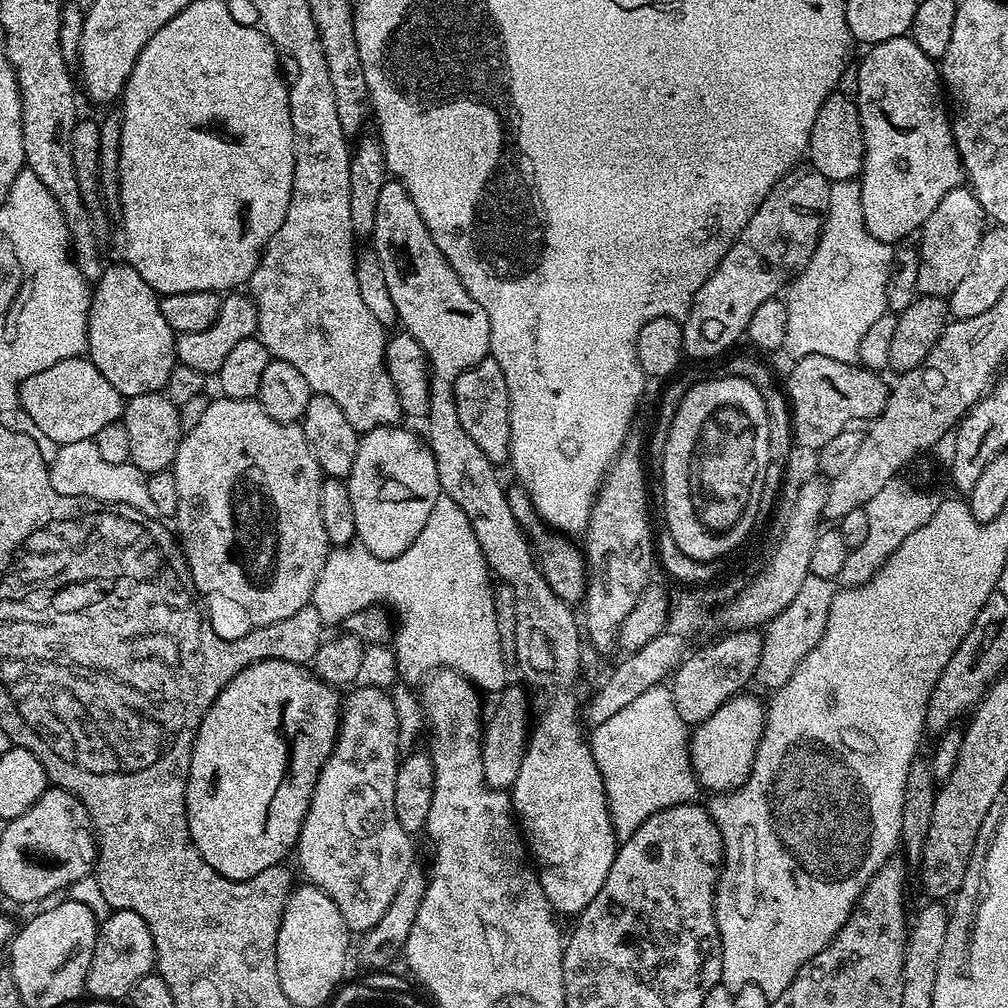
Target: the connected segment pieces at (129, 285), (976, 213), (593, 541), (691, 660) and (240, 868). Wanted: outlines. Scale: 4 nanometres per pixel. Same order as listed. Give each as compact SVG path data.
M126 262L109 263L104 273L94 281L92 301L88 311L88 351L86 356L106 378L115 390L124 398L138 394L159 392L170 378L170 370L177 366L176 358L177 333L170 330L166 318L162 318L160 296L152 287Z
M961 186L950 190L950 194L946 194L938 206L934 206L930 218L926 218L926 222L918 229L920 261L917 293L947 298L970 270L970 262L974 262L974 250L978 250L978 242L984 237L985 231L986 217L971 187Z
M625 443L620 449L620 455L612 461L608 471L604 473L604 483L601 484L596 500L592 503L588 527L582 533L582 551L586 557L588 569L588 585L584 588L584 616L582 612L582 628L586 633L586 640L593 644L600 652L608 652L617 647L620 638L620 627L626 622L626 614L634 610L644 589L649 587L652 576L652 552L654 556L654 531L652 520L648 517L648 484L644 481L646 464L642 459L642 452L632 445Z
M756 630L729 631L721 640L705 646L701 652L687 657L672 673L670 687L674 706L684 723L689 726L700 724L714 710L718 710L733 696L743 693L748 683L753 683L758 670L758 658L762 658L763 635Z
M259 660L246 670L234 674L230 682L224 684L224 688L214 698L210 710L202 718L202 722L196 731L196 741L192 743L192 757L190 758L190 770L188 771L188 785L184 795L184 805L188 816L188 829L194 846L206 858L210 866L218 874L222 874L231 880L249 880L254 874L262 874L262 870L275 868L281 863L284 855L291 853L296 846L296 839L300 836L302 822L308 813L310 798L314 794L314 786L318 782L318 774L326 762L326 758L332 753L336 745L336 735L340 729L340 706L342 696L333 685L327 684L325 680L319 680L311 667L294 662L282 662L281 660Z

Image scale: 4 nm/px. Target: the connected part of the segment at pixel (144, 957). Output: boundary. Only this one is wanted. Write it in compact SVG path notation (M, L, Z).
M129 908L113 910L110 918L99 925L96 934L96 945L86 974L84 987L87 995L97 996L100 1000L120 1000L129 995L138 982L138 978L149 975L156 963L154 938L150 938L150 926L138 918Z

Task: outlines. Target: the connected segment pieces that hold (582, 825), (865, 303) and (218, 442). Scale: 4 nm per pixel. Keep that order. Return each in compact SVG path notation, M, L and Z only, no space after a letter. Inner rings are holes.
M398 179L385 180L378 194L378 215L374 217L370 243L378 254L378 262L382 262L382 271L386 274L386 287L390 290L390 298L394 302L397 321L402 325L403 331L410 333L418 342L418 346L422 346L428 359L432 385L430 410L426 417L426 443L438 466L441 493L458 502L462 514L470 518L474 536L478 538L478 546L488 563L489 573L513 592L516 625L510 644L513 649L516 648L516 660L520 663L525 678L537 688L537 692L536 721L531 721L522 766L518 770L514 786L510 789L512 810L522 829L527 851L538 869L542 890L552 903L553 913L561 917L564 915L576 918L586 910L586 906L590 906L590 902L594 902L594 894L602 890L602 882L606 882L606 874L610 874L610 866L616 857L618 837L608 813L608 799L602 774L594 762L591 743L586 739L585 725L578 719L576 692L572 689L580 676L582 628L578 623L577 613L576 616L572 613L573 605L569 601L558 598L558 594L550 590L550 584L540 572L533 545L530 540L528 544L527 538L524 537L525 529L510 512L505 489L500 486L500 480L496 477L497 465L492 464L490 458L486 458L486 454L478 450L478 445L472 441L470 434L462 430L458 406L454 402L452 385L457 378L466 370L478 366L478 362L489 359L490 318L486 318L486 310L482 310L482 306L478 306L474 298L470 298L466 286L462 286L458 274L454 274L454 270L446 262L442 250L434 246L430 230L426 230L426 222L422 222L422 214L418 214L418 206L414 206L406 186L402 186Z
M835 181L814 254L786 292L783 351L789 352L792 358L822 354L838 362L853 363L858 342L862 342L866 330L888 312L886 278L893 255L893 245L878 242L878 238L866 230L859 183Z
M255 398L250 400L209 399L206 414L202 414L198 426L194 426L194 430L183 433L182 443L178 446L176 463L172 465L170 471L178 482L178 510L174 517L174 523L180 527L178 543L185 560L188 561L188 569L192 575L192 581L196 584L197 593L218 591L234 600L239 600L260 625L273 624L282 618L290 618L290 614L298 614L302 606L311 604L312 591L318 582L318 574L322 574L322 566L328 557L330 545L326 526L322 526L322 506L320 505L322 473L318 462L314 462L314 454L310 454L306 434L299 423L274 422L274 418L270 418L270 414L262 410L259 400Z

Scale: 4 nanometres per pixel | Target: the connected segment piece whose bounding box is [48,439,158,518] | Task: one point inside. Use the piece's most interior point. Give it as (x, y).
(77, 470)

